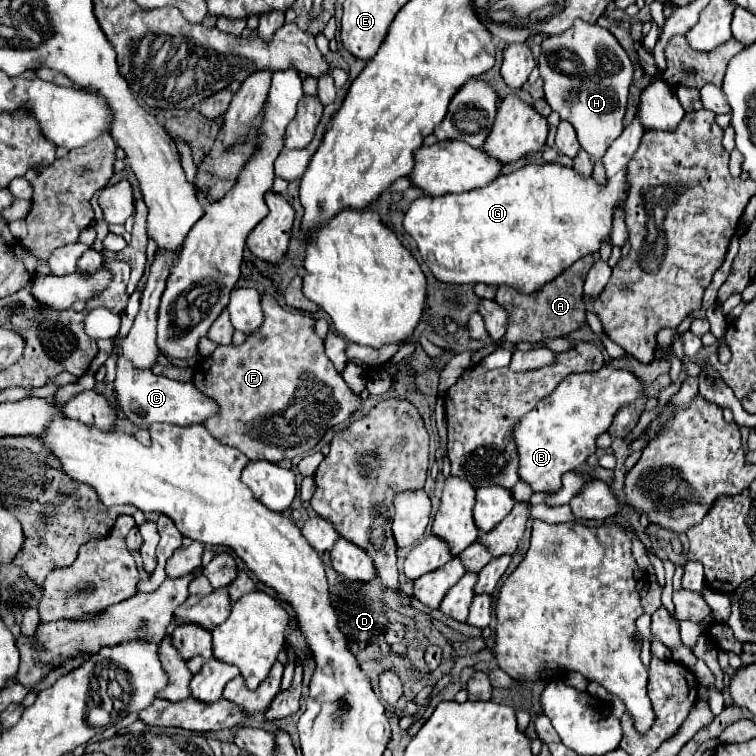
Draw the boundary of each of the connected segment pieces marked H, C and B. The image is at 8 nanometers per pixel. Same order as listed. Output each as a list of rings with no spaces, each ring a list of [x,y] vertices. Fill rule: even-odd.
[[[577,20],[563,34],[547,36],[543,40],[539,72],[545,80],[545,100],[555,112],[559,112],[561,120],[573,124],[583,150],[595,158],[595,170],[591,178],[599,186],[605,186],[607,176],[601,156],[623,132],[627,94],[633,80],[633,64],[627,52],[609,30]]]
[[[119,350],[119,360],[117,360],[117,378],[115,378],[115,398],[119,402],[119,408],[123,412],[125,418],[129,418],[133,424],[137,424],[139,428],[145,428],[153,422],[167,422],[167,424],[175,424],[175,426],[191,426],[191,424],[203,424],[207,418],[215,416],[219,412],[217,402],[207,396],[201,394],[193,384],[187,382],[179,382],[179,380],[171,380],[165,376],[155,376],[151,370],[133,370],[129,366],[129,362],[125,362],[125,358],[121,356]]]
[[[611,362],[597,372],[565,376],[559,386],[517,424],[515,438],[521,454],[521,480],[525,480],[533,492],[557,492],[561,488],[561,476],[595,454],[595,440],[611,426],[617,410],[639,398],[647,398],[645,384],[633,372],[613,368]]]

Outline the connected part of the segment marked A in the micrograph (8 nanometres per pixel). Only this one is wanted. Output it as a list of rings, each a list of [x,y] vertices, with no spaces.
[[[593,256],[579,258],[573,266],[563,270],[555,280],[545,284],[541,290],[533,294],[521,294],[511,286],[499,286],[497,302],[509,314],[509,328],[505,334],[507,342],[539,342],[545,338],[557,338],[573,332],[585,320],[583,306],[583,282],[587,278],[589,268],[593,266]]]

